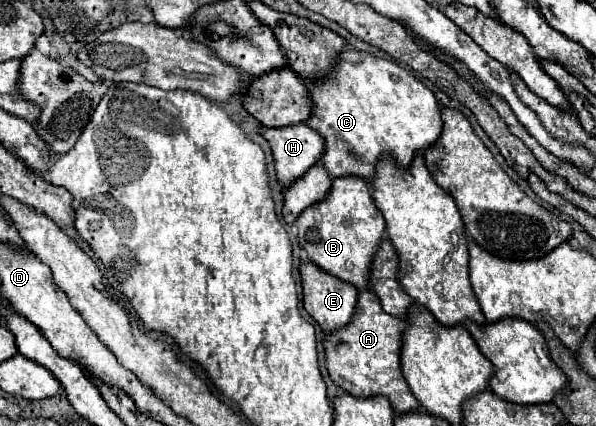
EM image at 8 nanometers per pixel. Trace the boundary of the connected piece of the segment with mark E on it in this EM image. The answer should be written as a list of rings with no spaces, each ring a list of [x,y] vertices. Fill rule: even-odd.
[[[311,261],[301,263],[301,283],[303,283],[303,307],[319,323],[325,335],[335,333],[337,329],[343,329],[351,321],[357,305],[357,289],[353,285],[321,271]]]

